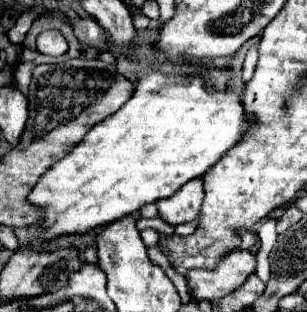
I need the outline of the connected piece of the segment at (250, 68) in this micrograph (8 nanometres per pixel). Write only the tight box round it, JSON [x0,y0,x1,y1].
[243,44,257,82]

